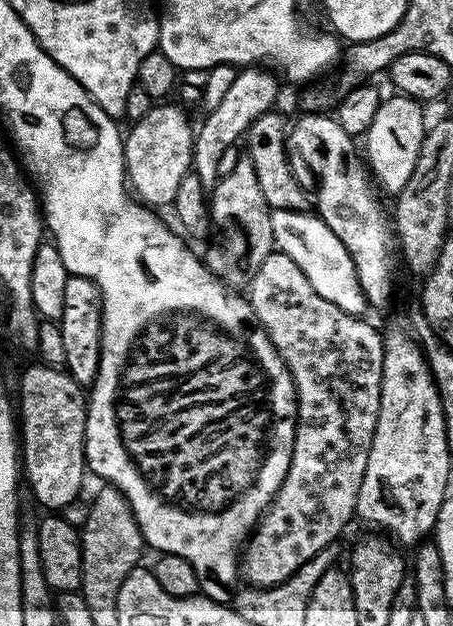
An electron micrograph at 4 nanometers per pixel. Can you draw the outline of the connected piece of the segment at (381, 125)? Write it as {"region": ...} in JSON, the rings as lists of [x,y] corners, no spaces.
{"region":[[[396,93],[394,97],[384,97],[380,101],[377,116],[373,116],[373,124],[369,124],[365,135],[367,141],[365,162],[369,167],[370,177],[377,183],[380,191],[388,190],[388,195],[391,196],[399,194],[401,188],[405,188],[405,183],[417,164],[417,152],[421,152],[421,140],[425,133],[424,107],[415,99],[406,98],[401,93]]]}

